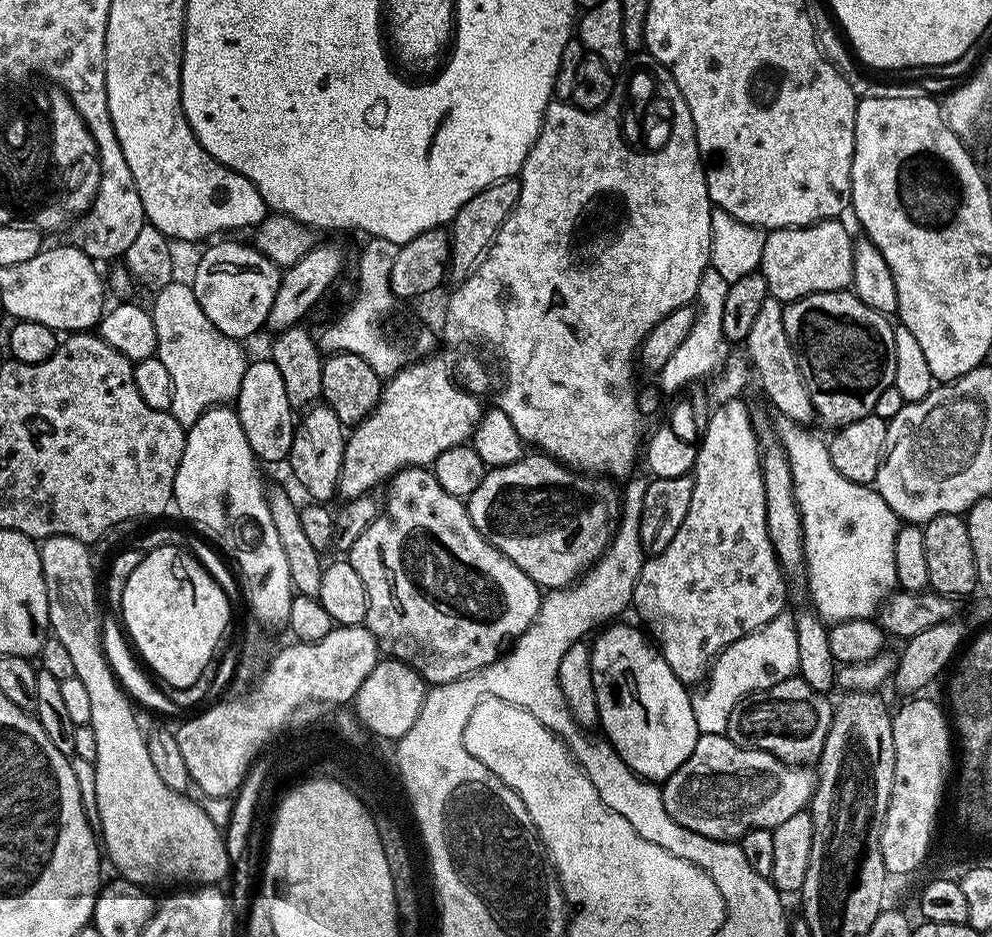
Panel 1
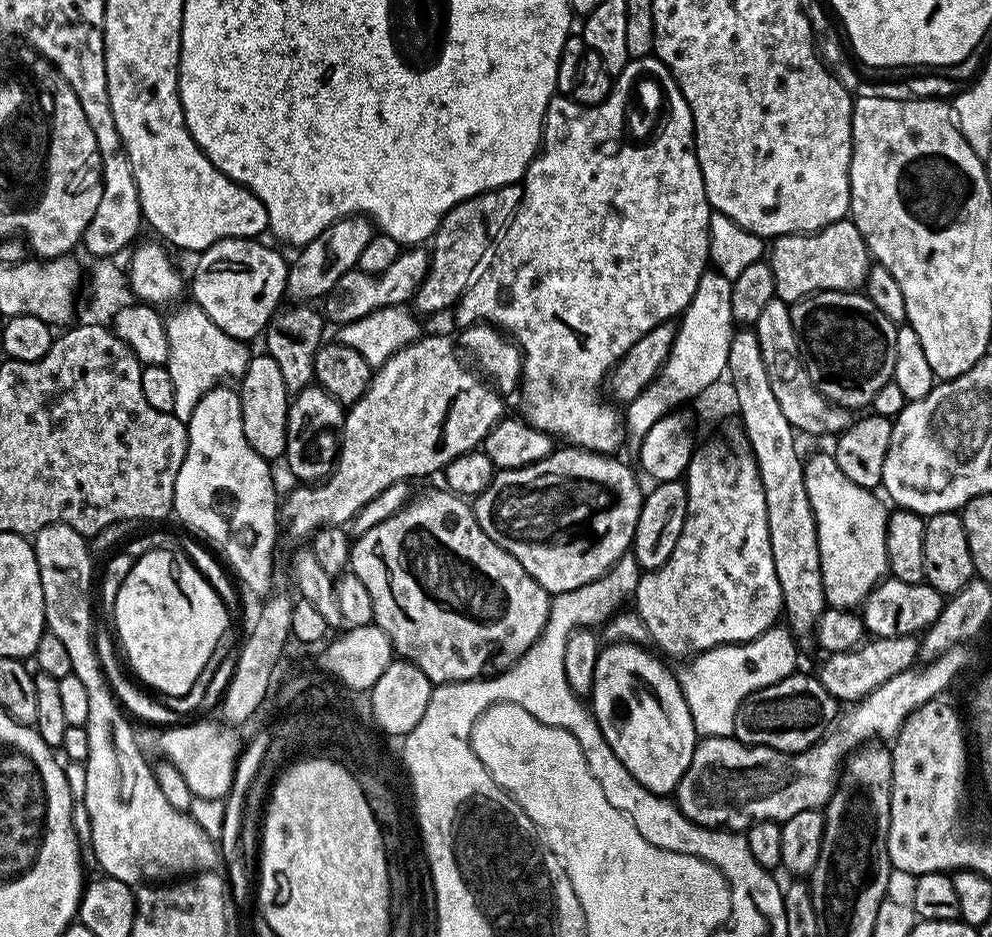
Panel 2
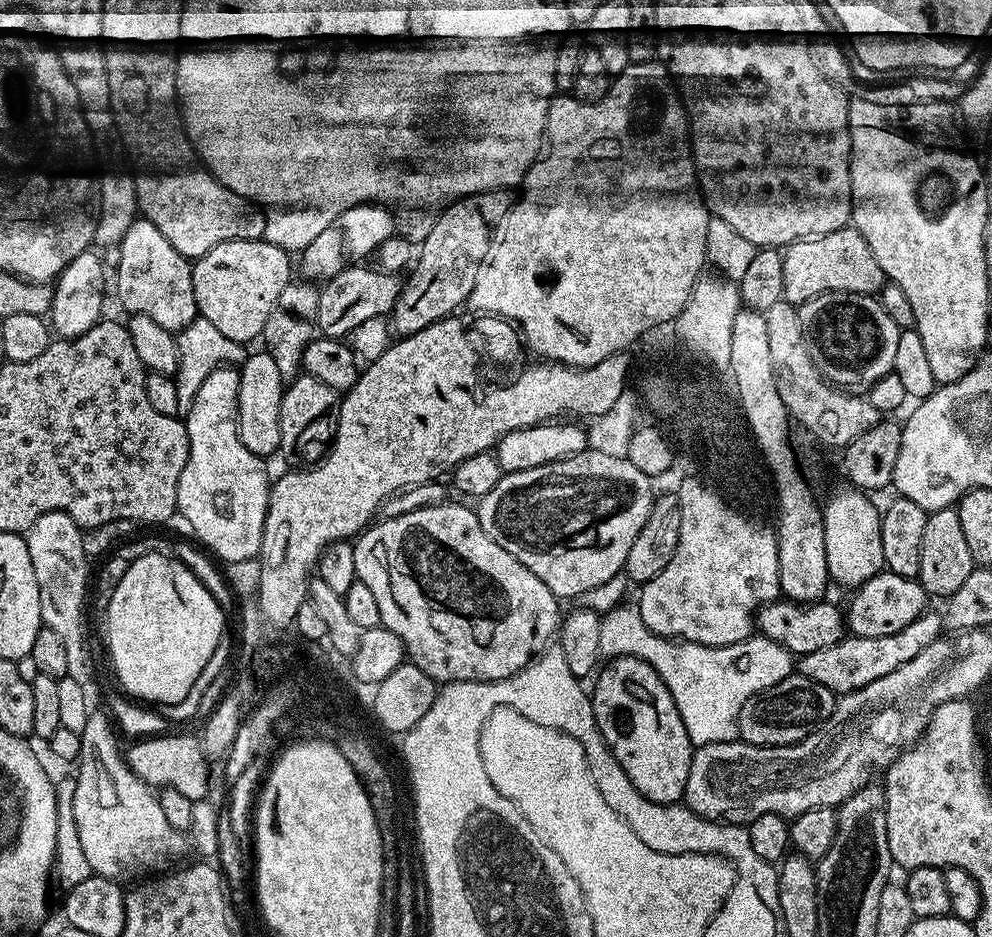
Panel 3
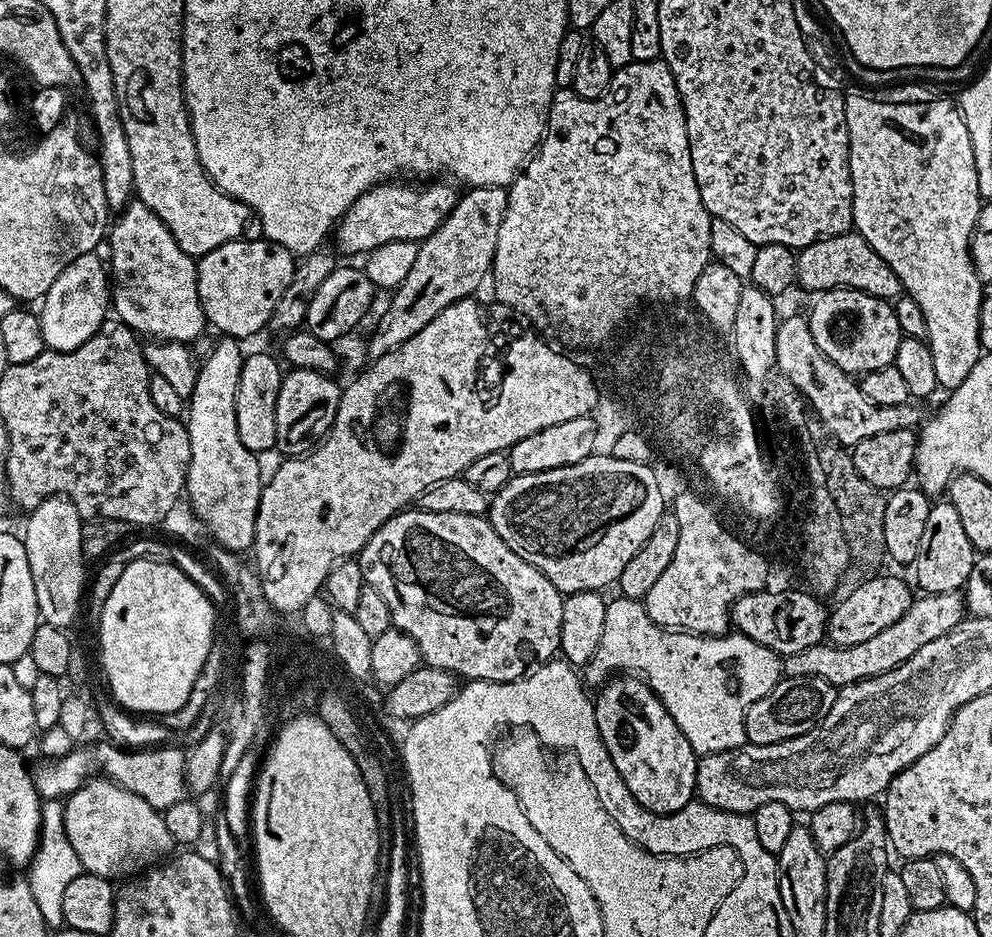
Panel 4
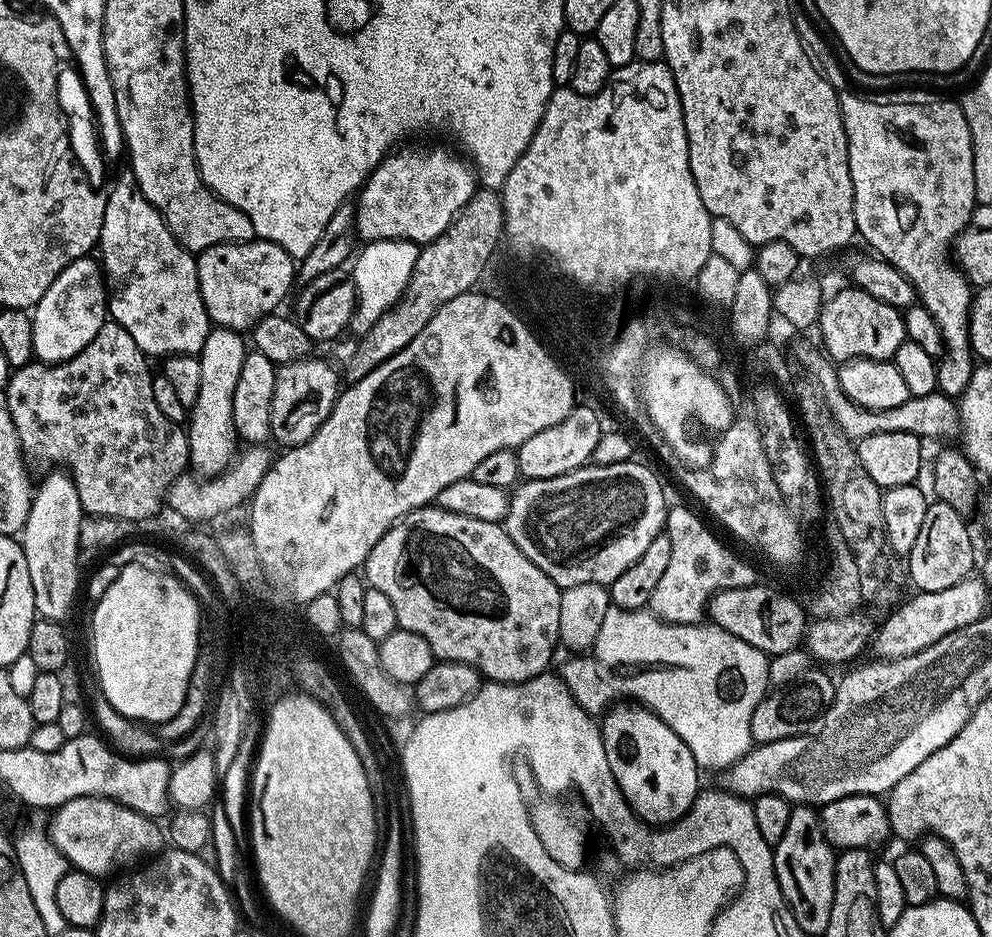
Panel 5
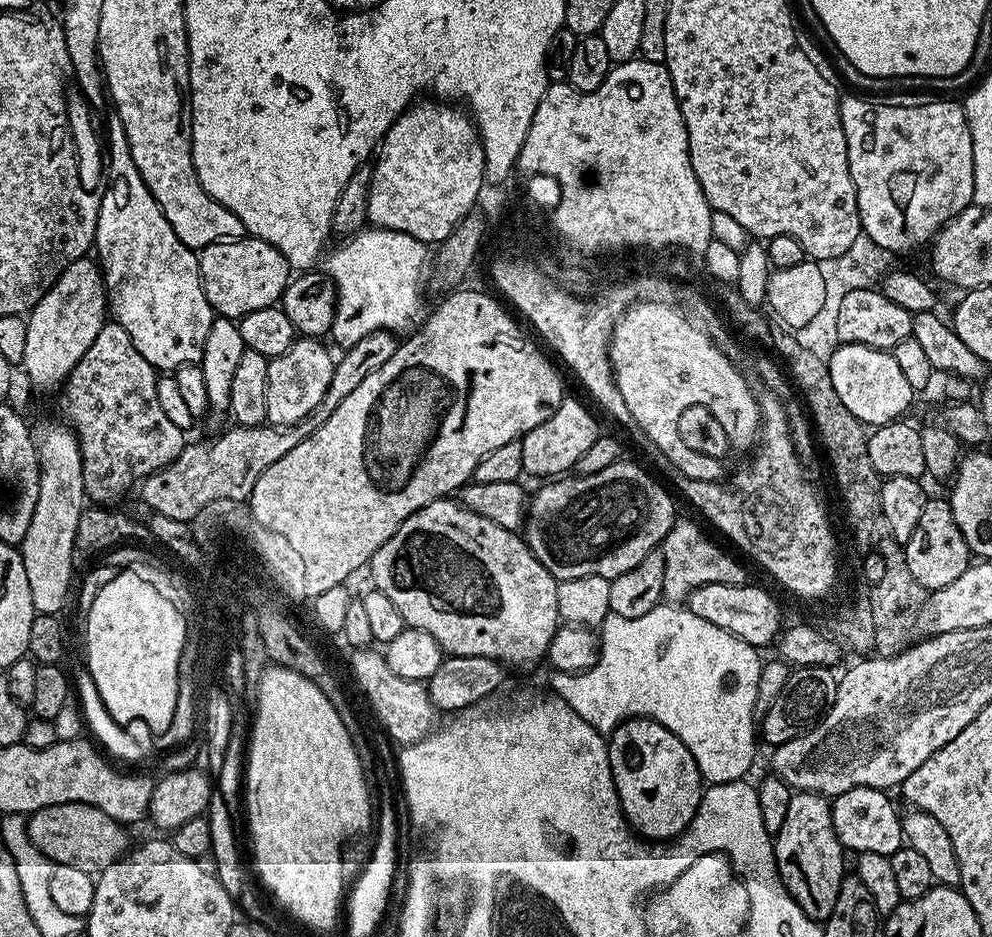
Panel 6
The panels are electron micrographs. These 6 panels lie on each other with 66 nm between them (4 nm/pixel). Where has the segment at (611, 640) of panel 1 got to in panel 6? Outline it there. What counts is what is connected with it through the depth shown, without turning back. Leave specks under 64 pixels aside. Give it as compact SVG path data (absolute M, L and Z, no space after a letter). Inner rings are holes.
M621 720L606 740L610 770L628 825L648 842L671 842L686 830L700 805L702 777L690 750L653 720Z

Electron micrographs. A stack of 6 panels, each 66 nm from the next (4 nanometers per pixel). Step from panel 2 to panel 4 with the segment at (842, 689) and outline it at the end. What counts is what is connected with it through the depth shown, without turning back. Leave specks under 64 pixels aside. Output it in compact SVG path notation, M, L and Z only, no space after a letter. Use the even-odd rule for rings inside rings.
M960 592L924 594L913 599L910 610L906 610L906 614L902 614L902 618L898 618L898 622L894 622L894 626L886 626L886 630L882 630L875 638L869 638L866 642L858 642L858 646L850 646L849 648L843 648L831 642L806 646L806 650L798 650L798 654L783 657L782 672L785 677L813 676L814 678L822 678L826 682L836 685L837 689L842 689L847 684L857 684L866 678L874 678L878 674L886 674L890 670L894 670L902 662L914 658L914 654L918 650L922 650L922 646L926 646L926 642L934 642L934 638L942 638L942 634L958 627L965 616L964 598Z

